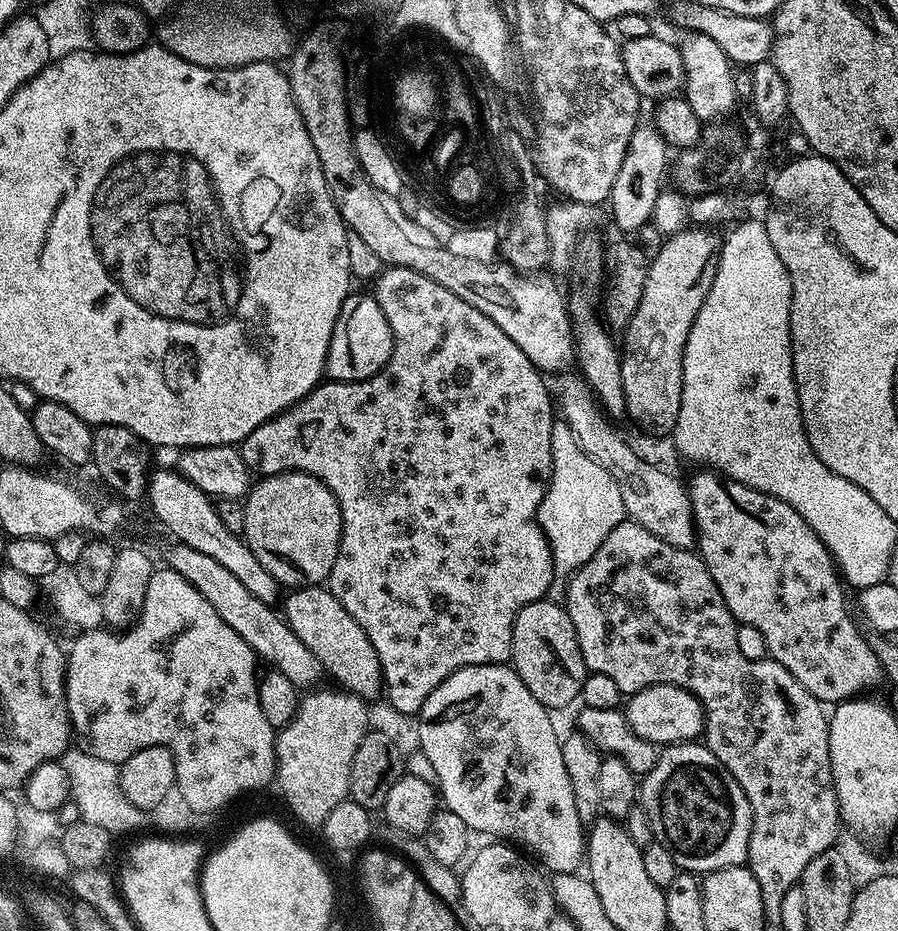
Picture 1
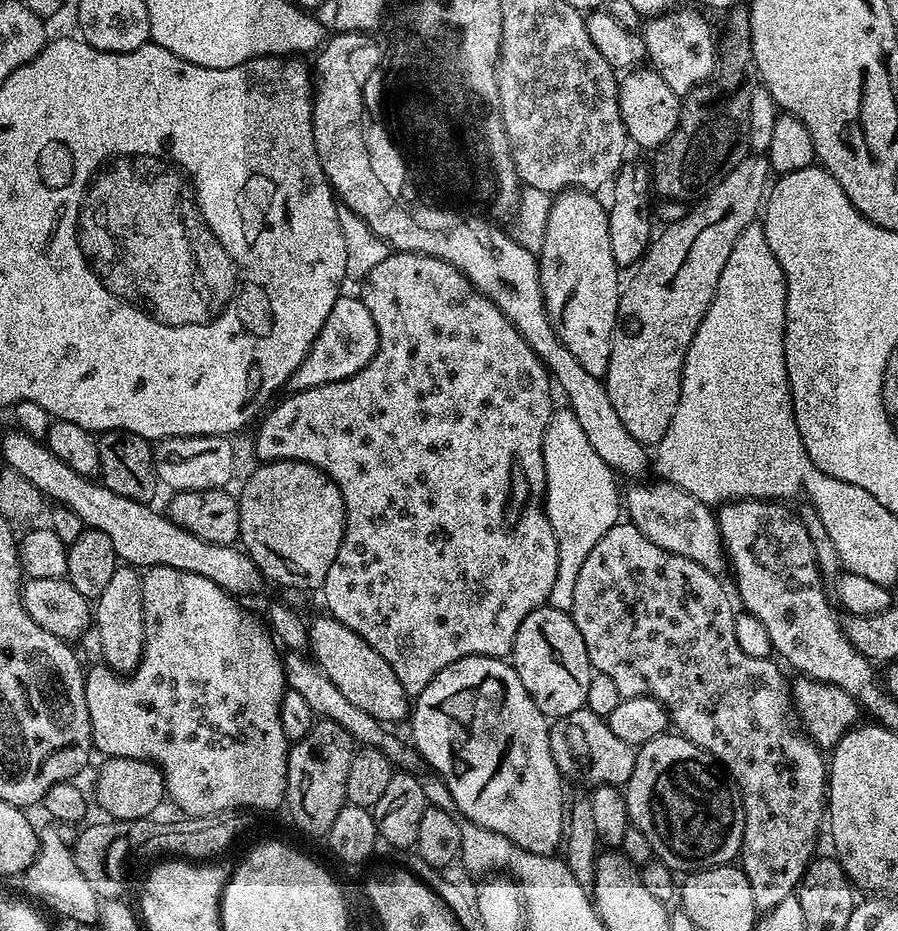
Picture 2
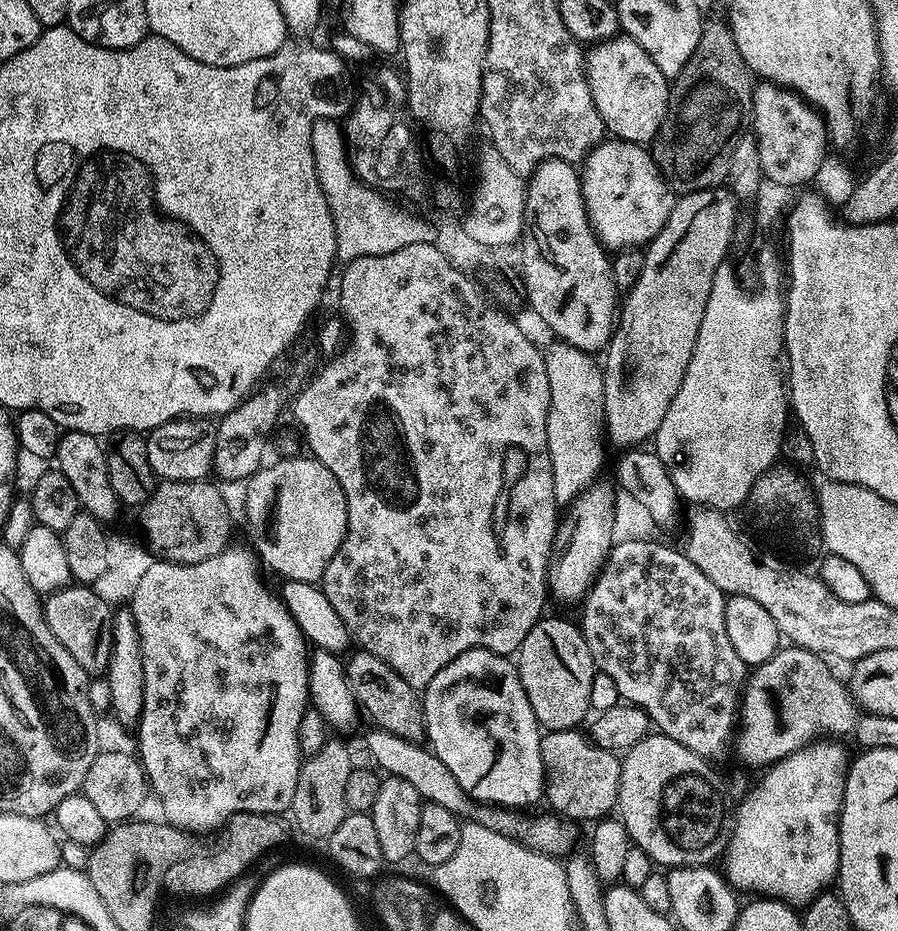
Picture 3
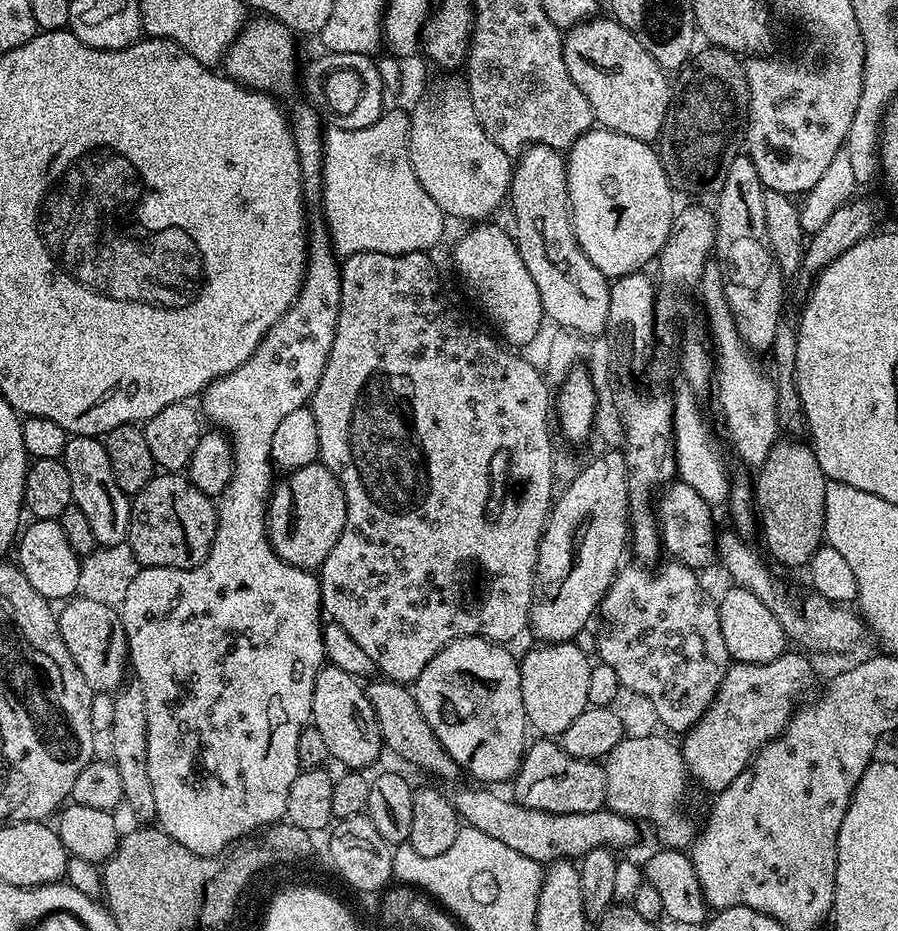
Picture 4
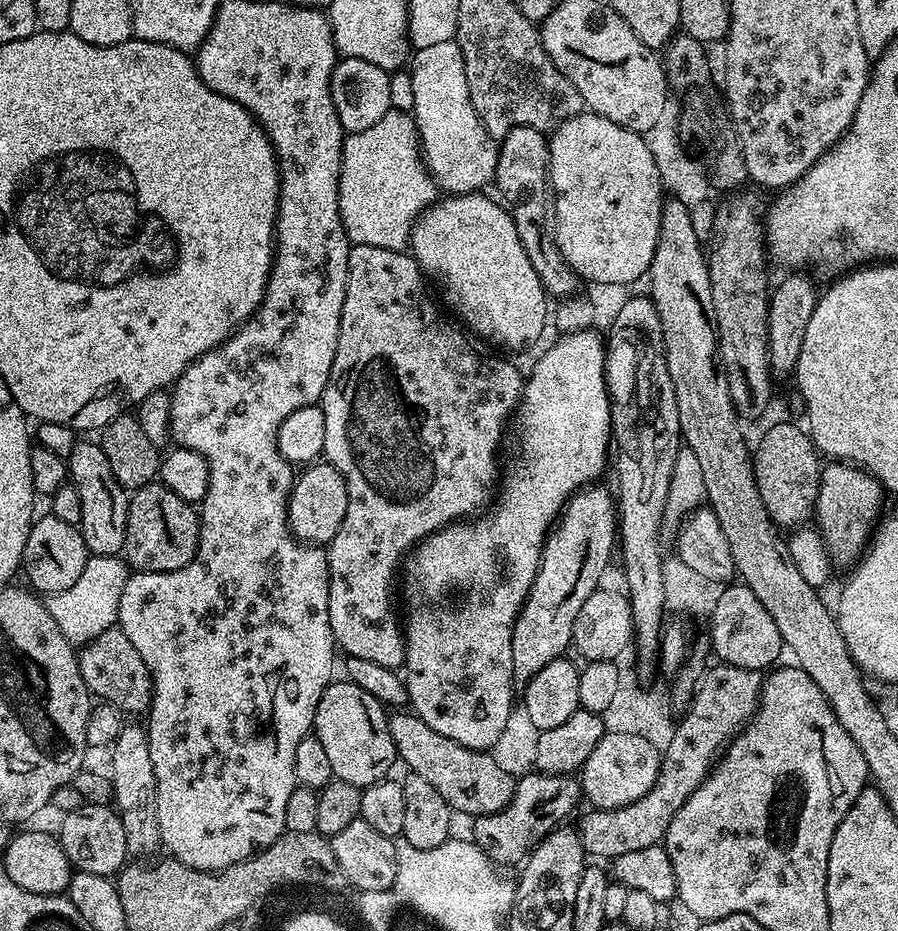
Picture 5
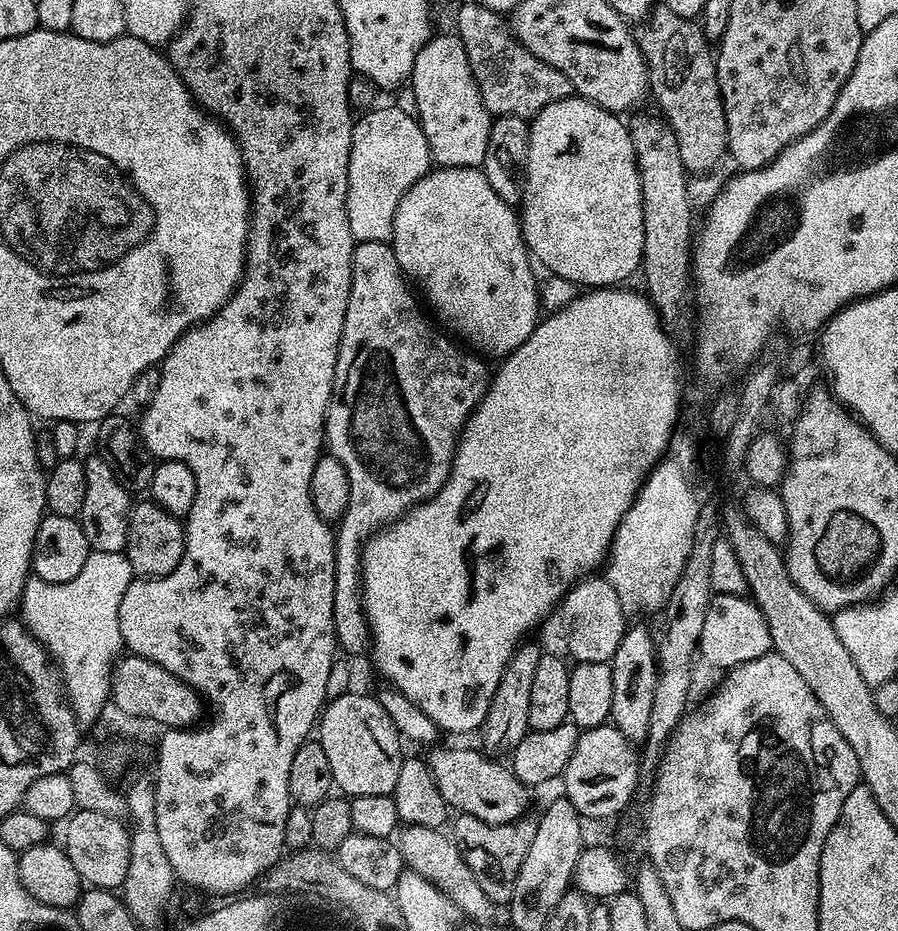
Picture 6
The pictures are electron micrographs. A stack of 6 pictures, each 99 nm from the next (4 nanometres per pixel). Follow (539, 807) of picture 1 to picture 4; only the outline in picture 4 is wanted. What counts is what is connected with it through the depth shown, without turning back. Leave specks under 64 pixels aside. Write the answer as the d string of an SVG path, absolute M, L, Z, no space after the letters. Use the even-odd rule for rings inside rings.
M480 636L458 638L444 647L414 681L416 705L422 710L426 722L430 722L430 730L434 730L438 742L442 742L459 768L469 772L476 782L488 786L496 786L499 780L511 781L519 773L520 761L526 751L524 731L527 733L530 728L522 706L520 665L517 657L512 657L508 650L505 645L495 640L483 640Z

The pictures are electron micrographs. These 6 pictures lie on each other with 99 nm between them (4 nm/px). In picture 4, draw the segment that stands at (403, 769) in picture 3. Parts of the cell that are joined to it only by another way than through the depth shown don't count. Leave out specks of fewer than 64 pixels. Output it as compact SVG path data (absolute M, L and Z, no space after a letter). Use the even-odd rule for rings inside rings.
M484 786L464 788L457 796L451 797L451 802L456 807L456 815L467 827L482 830L482 834L490 834L490 838L498 838L498 842L506 842L510 850L526 854L526 858L541 866L547 866L554 860L579 858L599 848L621 850L630 847L636 840L637 821L631 816L617 816L611 810L586 814L550 814L517 804L512 798L503 800L496 790Z

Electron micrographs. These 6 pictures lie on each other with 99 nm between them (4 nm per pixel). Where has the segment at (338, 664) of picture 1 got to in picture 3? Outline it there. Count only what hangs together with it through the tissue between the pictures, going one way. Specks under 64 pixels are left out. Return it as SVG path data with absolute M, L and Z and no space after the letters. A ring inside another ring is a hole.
M356 650L352 657L347 657L346 671L357 705L362 709L363 715L365 712L373 720L371 723L375 727L413 742L425 739L422 696L410 686L410 682L398 678L398 674L394 674L394 670L390 670L382 658L374 658L374 654L363 650Z

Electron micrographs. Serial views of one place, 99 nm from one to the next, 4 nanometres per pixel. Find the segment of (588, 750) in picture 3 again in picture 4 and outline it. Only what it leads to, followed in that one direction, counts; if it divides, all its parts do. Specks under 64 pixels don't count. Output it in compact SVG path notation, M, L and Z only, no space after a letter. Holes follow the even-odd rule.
M540 738L537 744L527 745L520 771L515 777L517 804L550 814L586 814L605 807L606 778L599 763L574 758L564 752L555 739Z

